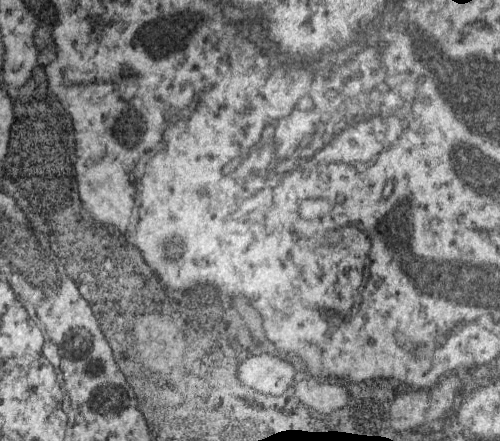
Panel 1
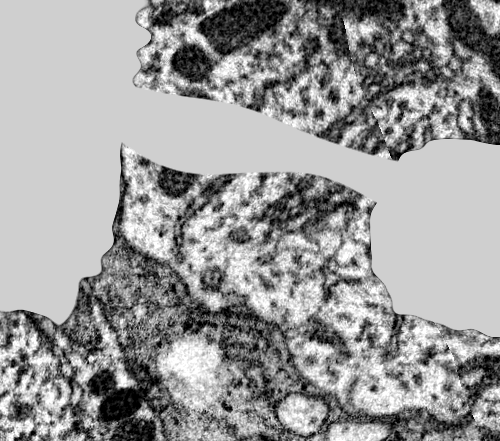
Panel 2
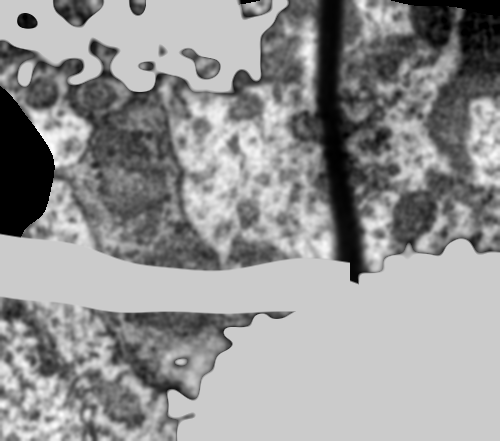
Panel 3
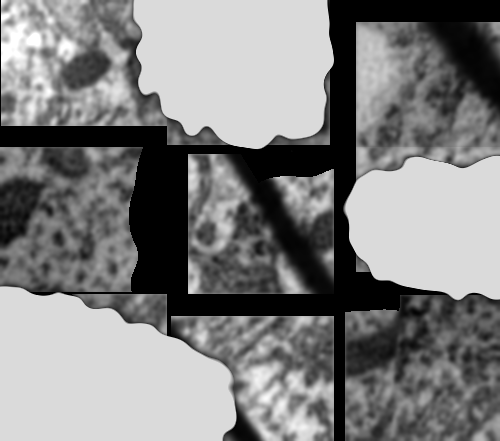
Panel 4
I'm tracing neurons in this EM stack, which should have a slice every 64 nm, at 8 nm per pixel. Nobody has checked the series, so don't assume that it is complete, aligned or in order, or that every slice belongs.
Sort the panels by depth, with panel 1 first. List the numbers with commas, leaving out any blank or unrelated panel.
1, 2, 4, 3

